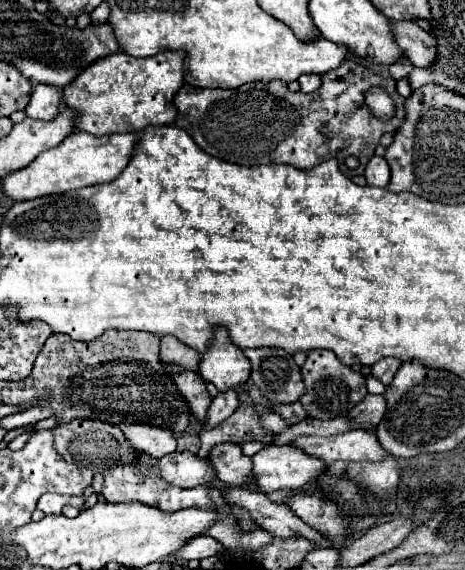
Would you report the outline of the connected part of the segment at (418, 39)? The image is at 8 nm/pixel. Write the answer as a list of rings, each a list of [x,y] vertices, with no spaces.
[[[391,21],[395,41],[403,47],[409,61],[415,67],[431,67],[437,59],[437,43],[435,39],[423,31],[419,25],[411,21]]]

